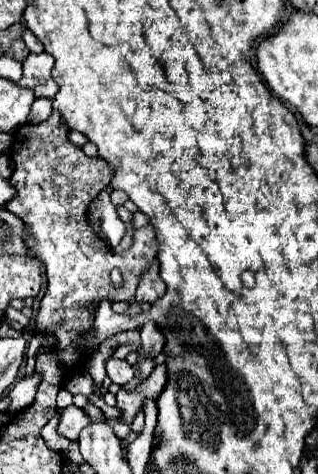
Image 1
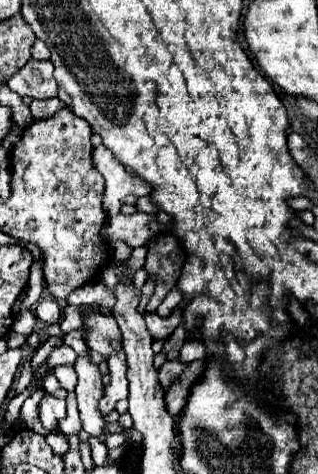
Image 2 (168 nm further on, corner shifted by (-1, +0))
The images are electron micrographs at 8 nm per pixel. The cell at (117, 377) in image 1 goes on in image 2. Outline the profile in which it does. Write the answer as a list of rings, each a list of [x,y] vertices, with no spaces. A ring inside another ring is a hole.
[[[84,307],[84,311],[90,315],[82,325],[82,329],[86,329],[86,343],[90,349],[108,359],[116,353],[116,349],[120,349],[116,347],[122,341],[122,335],[118,335],[118,323],[114,323],[112,315],[94,313],[90,307]]]

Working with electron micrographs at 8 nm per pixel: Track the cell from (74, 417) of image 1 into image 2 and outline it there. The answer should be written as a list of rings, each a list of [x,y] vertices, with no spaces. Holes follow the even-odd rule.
[[[46,395],[40,401],[40,419],[48,431],[58,429],[58,423],[64,417],[66,417],[66,401],[64,399],[56,399],[52,395]]]

